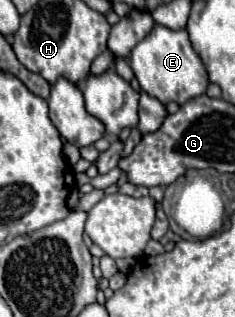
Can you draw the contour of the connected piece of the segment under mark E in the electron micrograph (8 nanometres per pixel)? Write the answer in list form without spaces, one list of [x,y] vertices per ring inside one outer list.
[[[156,25],[130,53],[130,67],[140,83],[140,87],[156,97],[160,103],[176,101],[176,103],[186,103],[192,97],[198,97],[206,91],[208,87],[208,73],[196,55],[196,51],[190,45],[188,33],[182,31],[172,31],[168,27]]]

